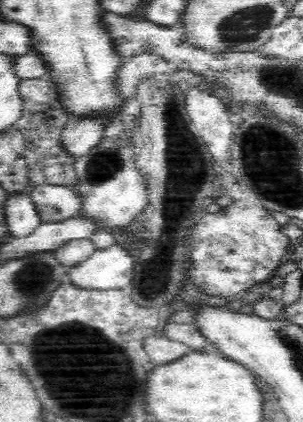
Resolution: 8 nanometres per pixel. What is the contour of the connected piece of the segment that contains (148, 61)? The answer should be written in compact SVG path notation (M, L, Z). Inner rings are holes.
M148 51L138 53L130 56L121 65L117 73L117 88L128 103L136 98L136 85L144 83L150 77L163 76L171 70L172 66L164 57Z

